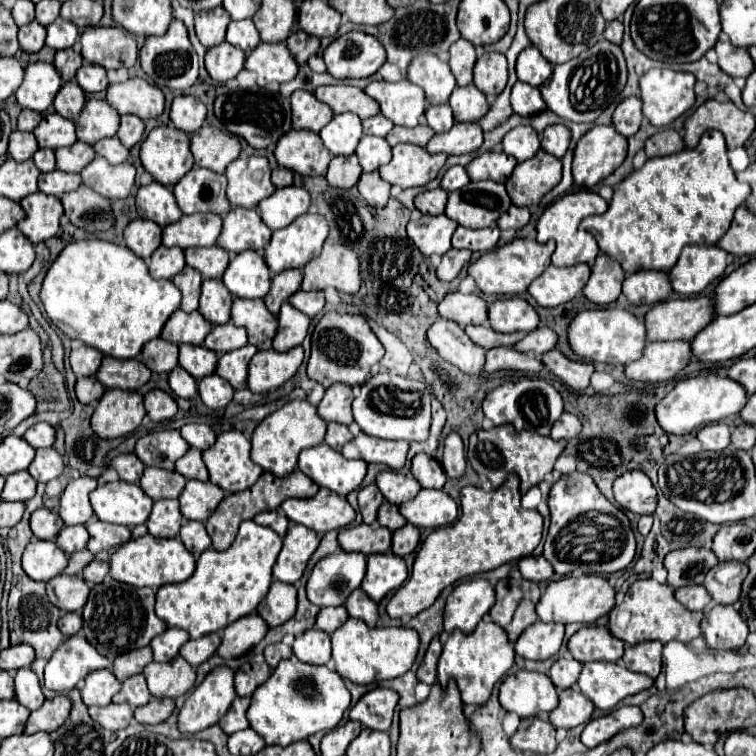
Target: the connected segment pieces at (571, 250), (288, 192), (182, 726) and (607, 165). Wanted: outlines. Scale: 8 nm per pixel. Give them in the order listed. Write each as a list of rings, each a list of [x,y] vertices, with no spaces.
[[[578,191],[578,193],[568,193],[564,197],[560,197],[556,203],[552,203],[538,219],[536,231],[538,243],[546,243],[548,239],[556,241],[556,251],[552,255],[552,265],[556,267],[568,267],[568,265],[578,265],[578,263],[594,263],[596,255],[600,252],[598,243],[594,241],[594,237],[586,231],[580,231],[580,221],[588,215],[598,215],[604,213],[608,209],[608,203],[592,191]]]
[[[284,187],[276,189],[270,197],[260,201],[256,211],[260,213],[262,221],[272,229],[282,229],[290,225],[298,215],[306,213],[310,207],[310,195],[302,187]]]
[[[226,665],[214,667],[180,709],[178,729],[182,733],[196,733],[218,723],[234,697],[234,671]]]
[[[594,125],[574,149],[572,175],[580,187],[594,187],[626,159],[626,137],[614,125]]]

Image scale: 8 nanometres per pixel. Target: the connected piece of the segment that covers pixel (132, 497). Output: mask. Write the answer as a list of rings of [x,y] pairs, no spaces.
[[[114,481],[100,483],[90,493],[90,503],[100,521],[136,527],[146,523],[154,501],[140,489],[140,485]]]

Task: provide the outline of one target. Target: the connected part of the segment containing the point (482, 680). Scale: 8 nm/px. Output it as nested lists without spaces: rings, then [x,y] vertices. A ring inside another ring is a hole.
[[[484,619],[478,623],[474,633],[464,635],[462,631],[450,633],[444,651],[438,661],[438,683],[446,689],[448,681],[454,679],[462,693],[462,701],[466,705],[484,705],[494,689],[494,685],[506,675],[506,671],[514,663],[514,649],[508,643],[508,637],[500,625]]]

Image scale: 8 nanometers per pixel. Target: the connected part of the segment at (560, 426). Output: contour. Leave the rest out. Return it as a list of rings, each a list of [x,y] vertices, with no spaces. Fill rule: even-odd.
[[[562,413],[562,417],[554,423],[550,437],[556,439],[556,441],[558,439],[572,439],[580,433],[580,429],[582,429],[582,425],[580,425],[580,419],[576,415]]]

